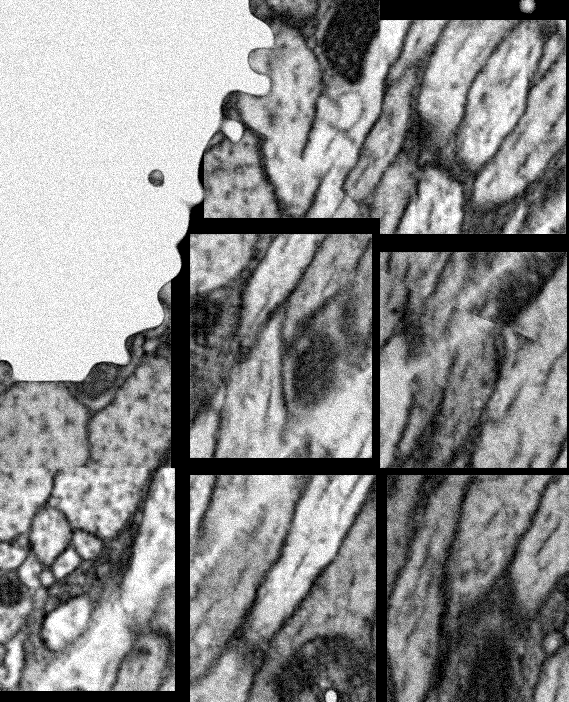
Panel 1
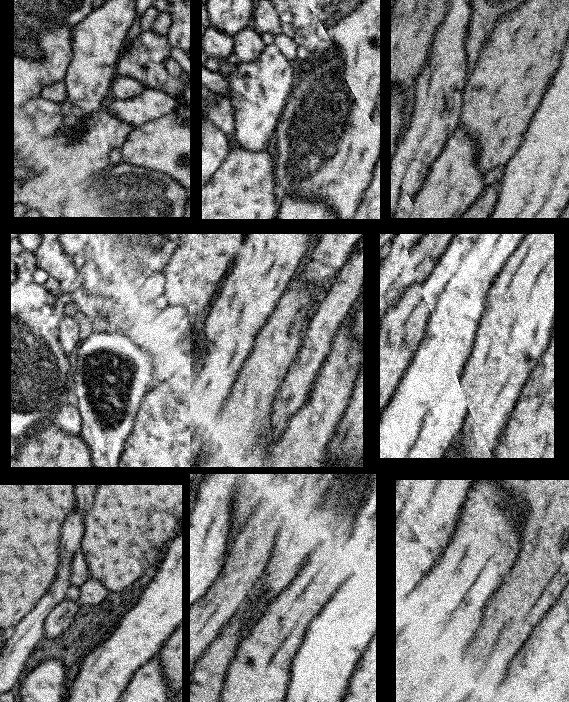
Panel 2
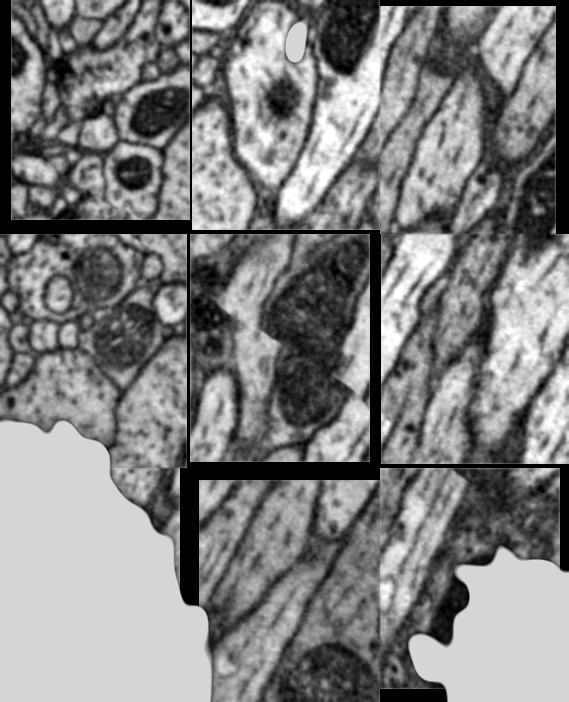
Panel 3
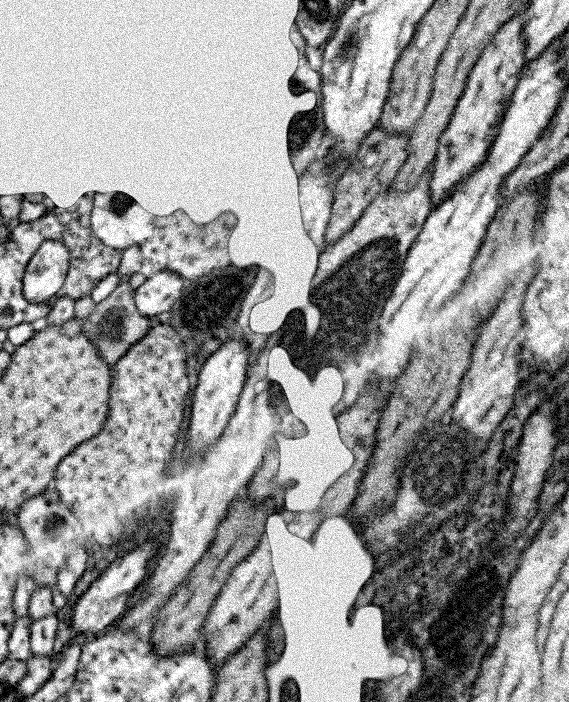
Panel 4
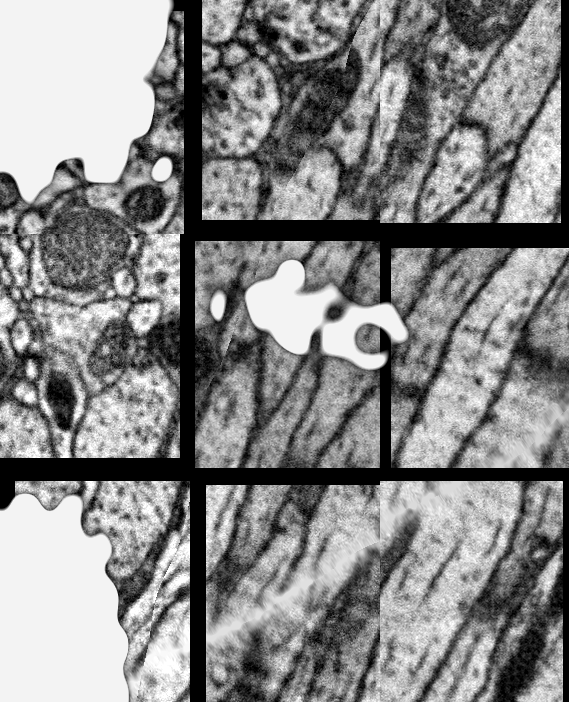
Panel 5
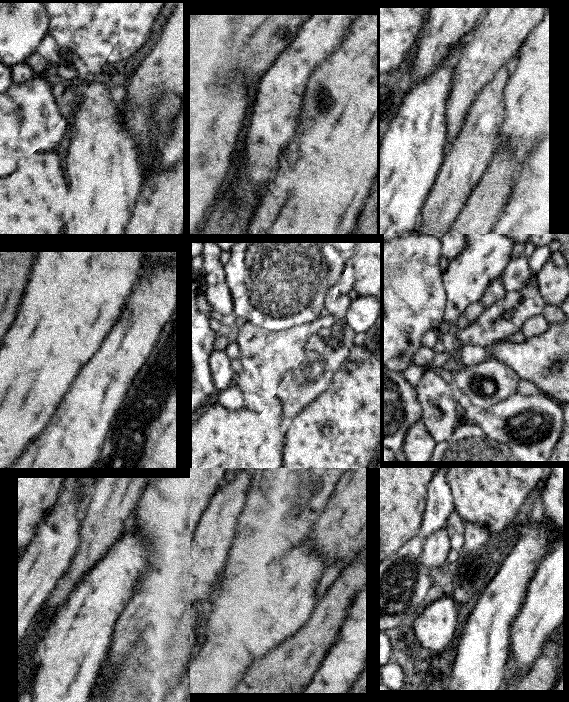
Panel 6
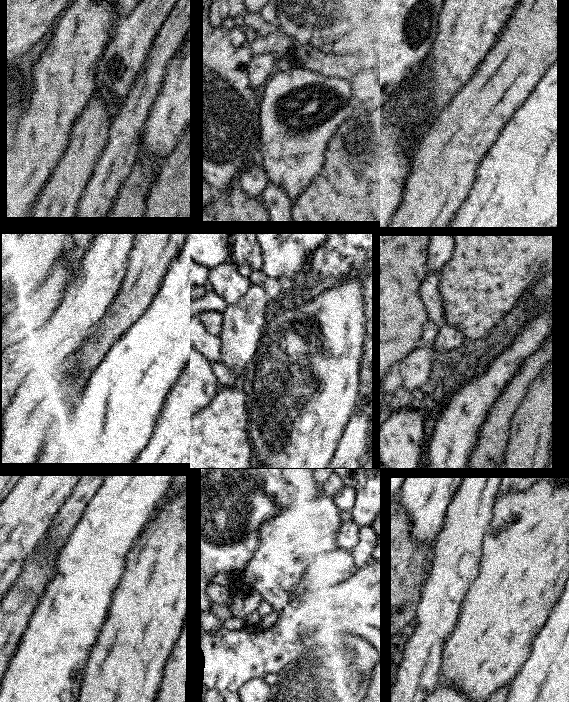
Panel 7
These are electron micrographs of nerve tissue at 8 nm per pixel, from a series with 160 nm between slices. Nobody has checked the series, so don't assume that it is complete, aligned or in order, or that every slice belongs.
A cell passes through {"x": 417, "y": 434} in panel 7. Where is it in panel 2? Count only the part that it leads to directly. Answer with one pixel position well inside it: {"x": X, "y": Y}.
{"x": 44, "y": 692}

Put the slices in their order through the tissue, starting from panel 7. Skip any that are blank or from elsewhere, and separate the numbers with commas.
7, 2, 5, 6, 1, 3, 4

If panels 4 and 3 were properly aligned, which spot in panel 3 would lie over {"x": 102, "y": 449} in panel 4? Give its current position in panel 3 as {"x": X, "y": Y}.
{"x": 117, "y": 453}

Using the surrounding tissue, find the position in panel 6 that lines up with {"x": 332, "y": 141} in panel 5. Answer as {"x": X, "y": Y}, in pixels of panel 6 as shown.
{"x": 129, "y": 164}

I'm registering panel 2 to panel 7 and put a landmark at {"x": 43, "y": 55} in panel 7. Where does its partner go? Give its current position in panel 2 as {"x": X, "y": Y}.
{"x": 213, "y": 320}

